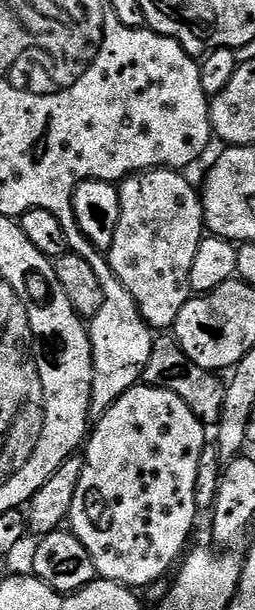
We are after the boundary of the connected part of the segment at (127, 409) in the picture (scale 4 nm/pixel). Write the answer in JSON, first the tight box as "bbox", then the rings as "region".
{"bbox":[69,383,209,590],"region":[[[144,383],[129,389],[124,396],[117,398],[117,402],[113,402],[113,406],[108,412],[94,421],[89,432],[89,439],[85,444],[81,482],[77,482],[77,494],[73,498],[69,528],[70,531],[75,533],[76,538],[81,542],[81,546],[85,546],[85,550],[89,550],[89,558],[93,558],[95,571],[102,579],[124,584],[126,588],[132,590],[140,590],[139,588],[147,590],[151,585],[162,581],[171,567],[174,569],[180,563],[181,557],[188,547],[187,539],[190,538],[191,531],[195,528],[195,516],[198,517],[201,512],[194,495],[196,493],[197,472],[201,454],[209,443],[207,432],[208,429],[197,418],[197,414],[193,414],[193,410],[189,410],[189,406],[185,406],[185,402],[181,402],[181,398],[177,398],[177,394],[173,394],[169,390],[151,388]]]}

